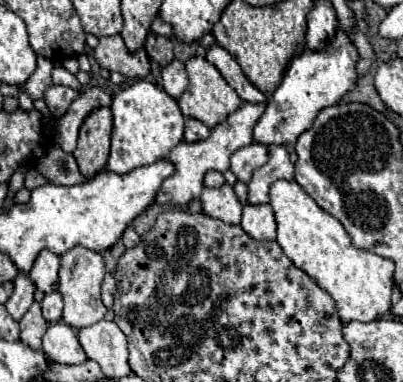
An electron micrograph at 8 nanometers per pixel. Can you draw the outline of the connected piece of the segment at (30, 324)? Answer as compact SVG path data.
M32 303L28 313L20 319L20 329L22 329L20 341L36 351L42 351L42 335L46 333L46 327L48 327L48 323L42 317L40 303Z

